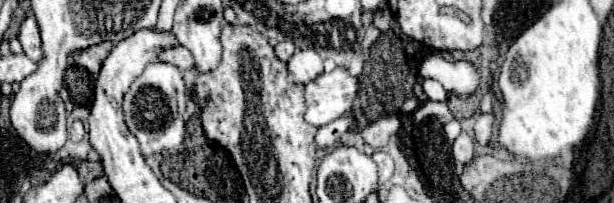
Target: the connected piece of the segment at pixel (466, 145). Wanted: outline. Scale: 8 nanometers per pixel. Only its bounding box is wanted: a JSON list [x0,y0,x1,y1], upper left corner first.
[453,131,475,165]

